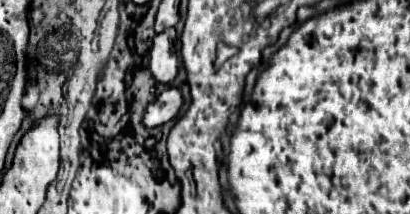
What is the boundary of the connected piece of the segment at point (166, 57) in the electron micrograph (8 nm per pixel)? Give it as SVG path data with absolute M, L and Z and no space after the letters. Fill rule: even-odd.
M165 29L153 39L153 57L149 59L149 71L155 81L171 83L177 75L177 55L175 55L175 29Z

